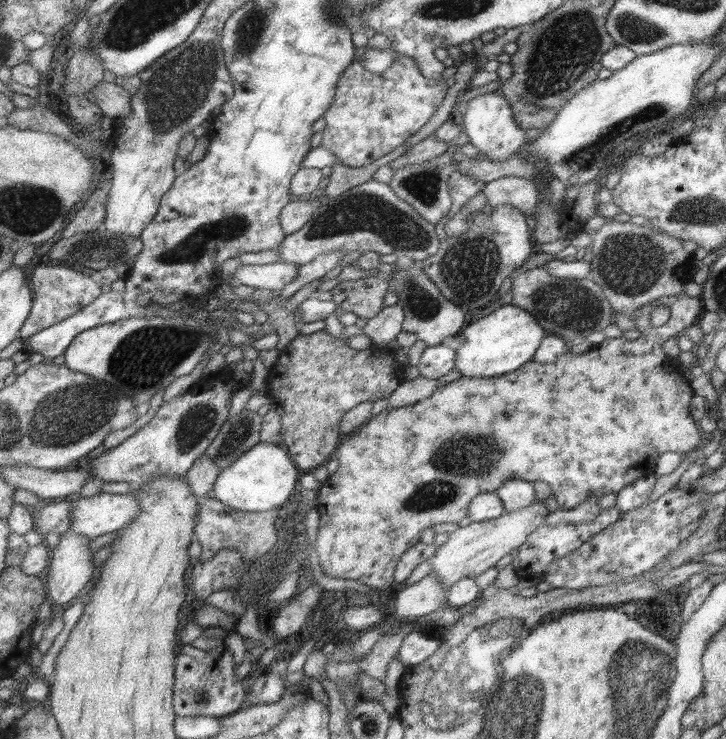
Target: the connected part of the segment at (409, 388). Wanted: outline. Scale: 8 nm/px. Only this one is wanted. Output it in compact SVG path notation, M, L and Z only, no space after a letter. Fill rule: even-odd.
M417 377L414 380L402 381L387 397L387 407L401 408L429 397L437 389L439 383L435 379Z

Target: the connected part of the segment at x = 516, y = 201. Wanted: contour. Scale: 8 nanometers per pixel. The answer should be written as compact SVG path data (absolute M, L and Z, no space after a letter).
M505 176L485 183L485 187L480 191L491 207L509 203L522 213L535 212L538 198L537 187L530 180Z

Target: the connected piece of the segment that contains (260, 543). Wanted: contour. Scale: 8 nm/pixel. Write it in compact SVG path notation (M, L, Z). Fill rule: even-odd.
M213 496L198 497L197 523L193 526L194 539L201 545L200 560L209 560L215 552L229 548L233 550L241 560L254 561L263 556L275 542L275 518L282 516L282 509L271 509L263 512L245 512L225 506Z

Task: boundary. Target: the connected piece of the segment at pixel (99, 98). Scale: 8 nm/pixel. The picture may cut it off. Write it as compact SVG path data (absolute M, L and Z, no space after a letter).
M103 79L91 89L96 106L105 117L118 119L126 116L130 108L130 95L121 86Z

